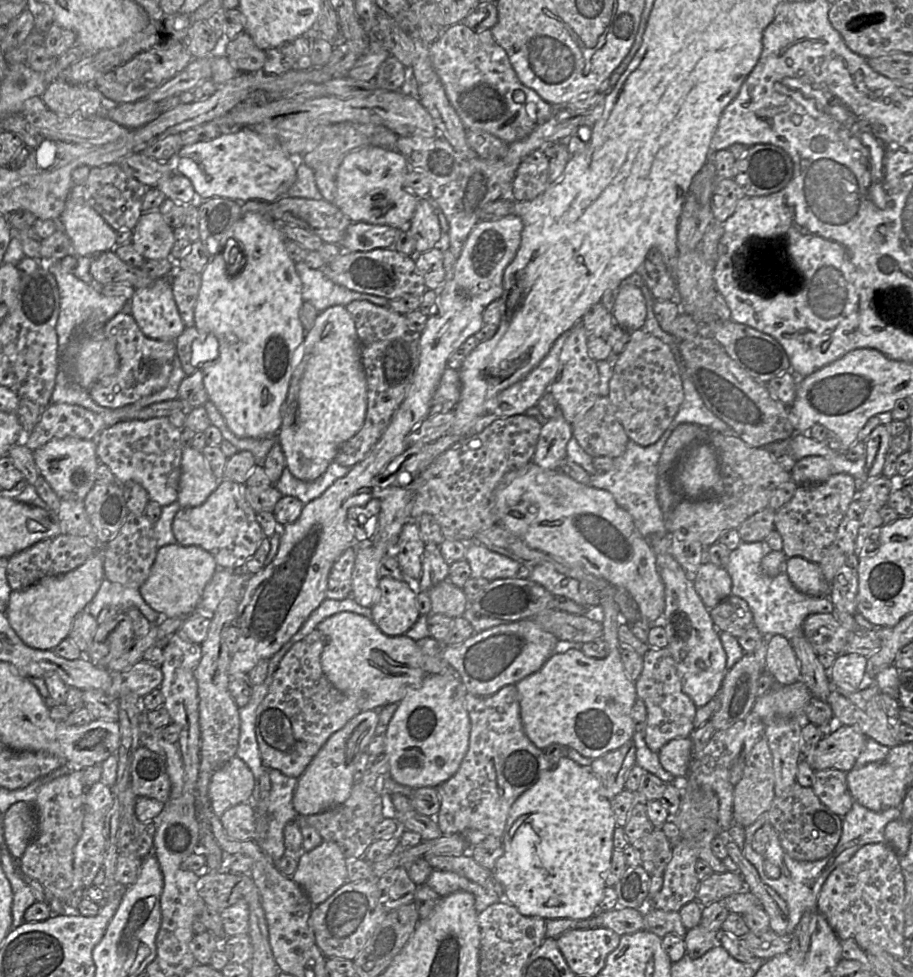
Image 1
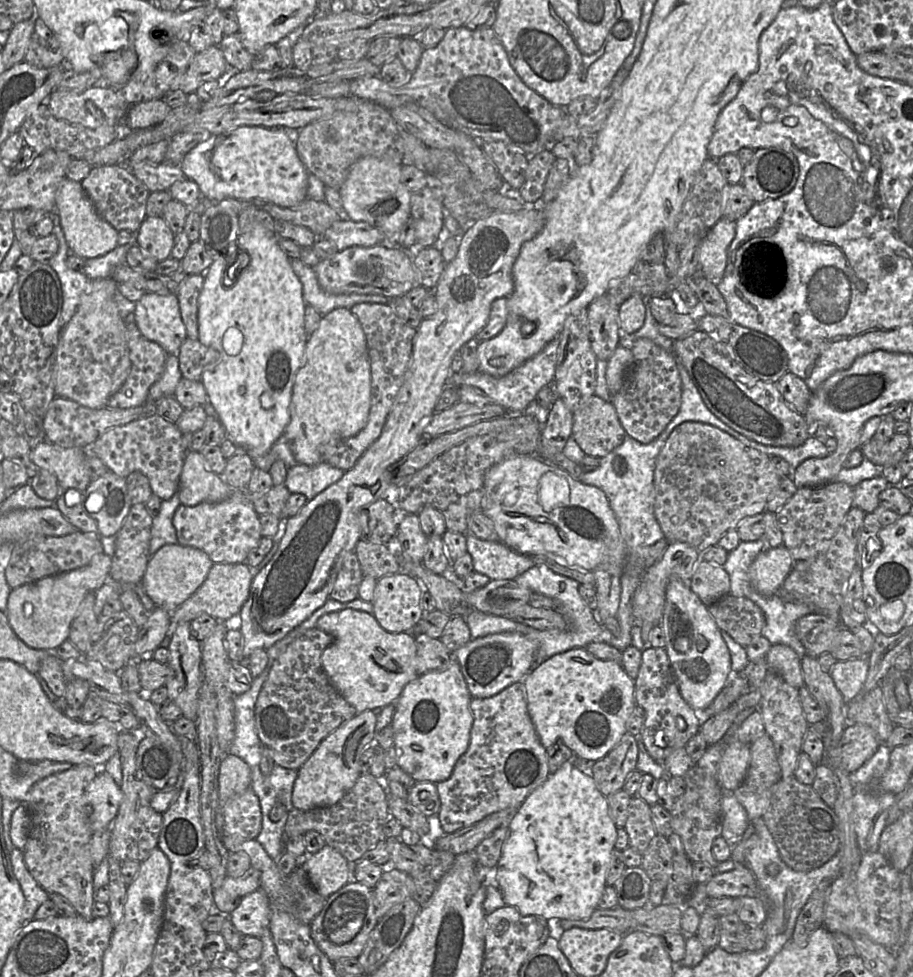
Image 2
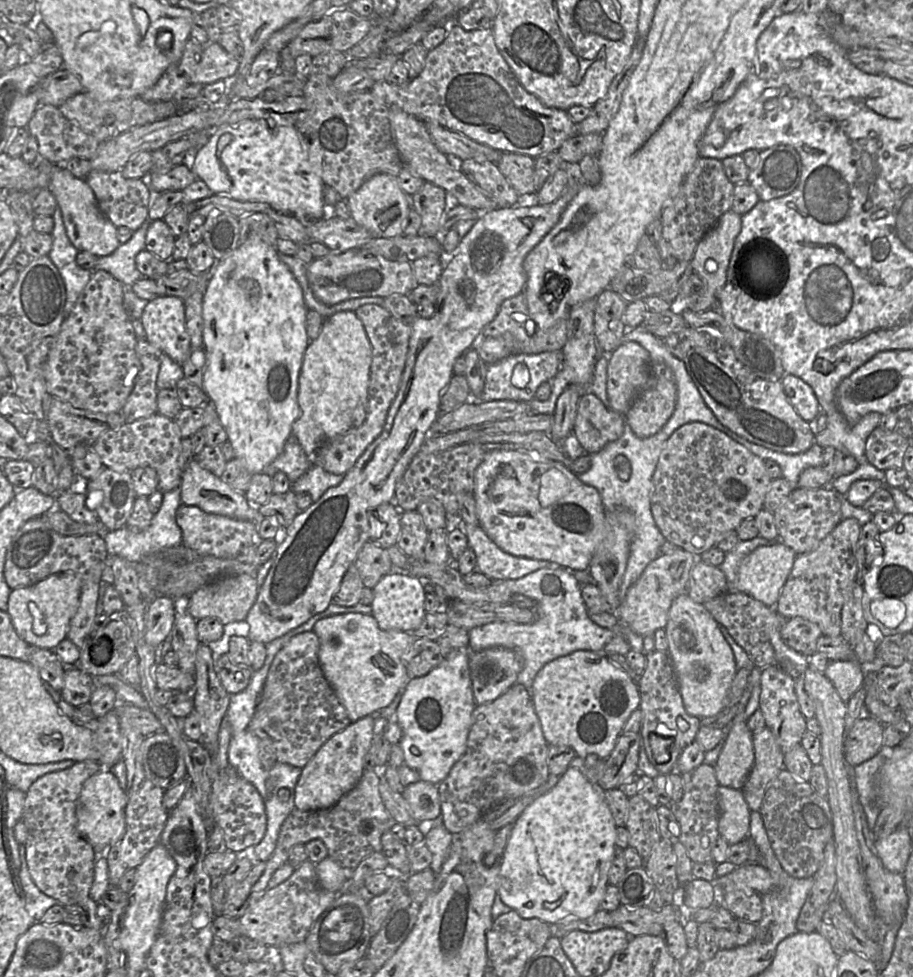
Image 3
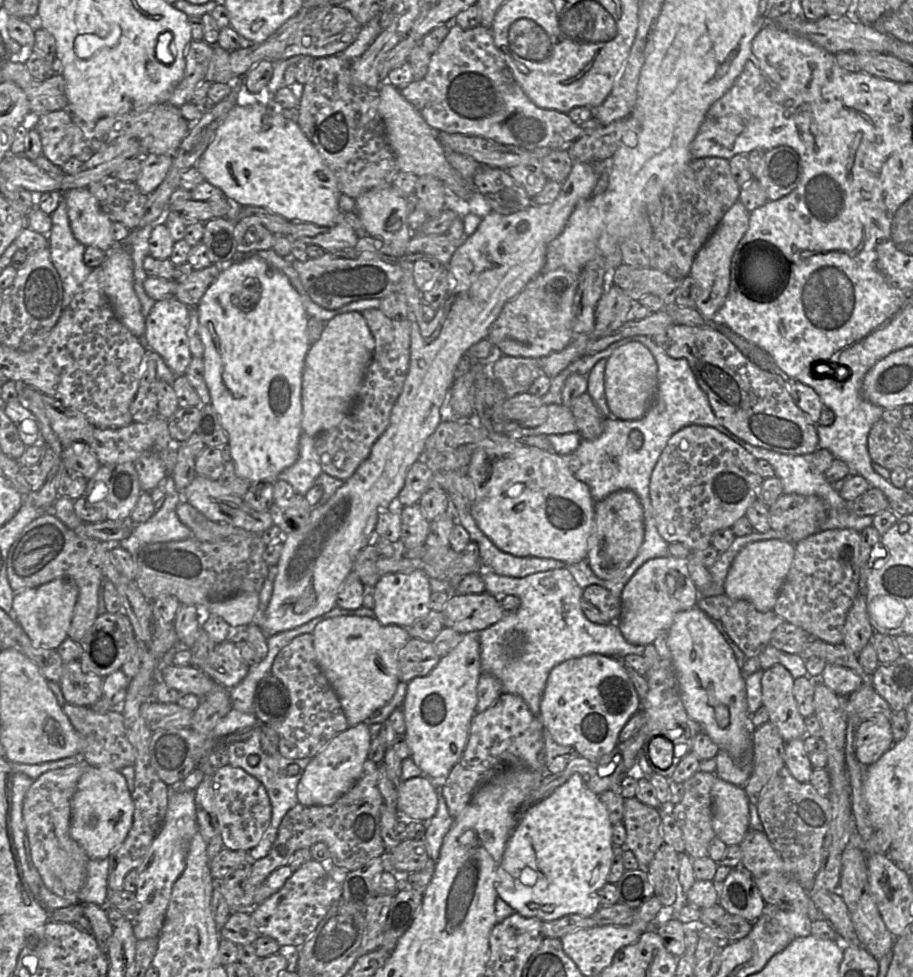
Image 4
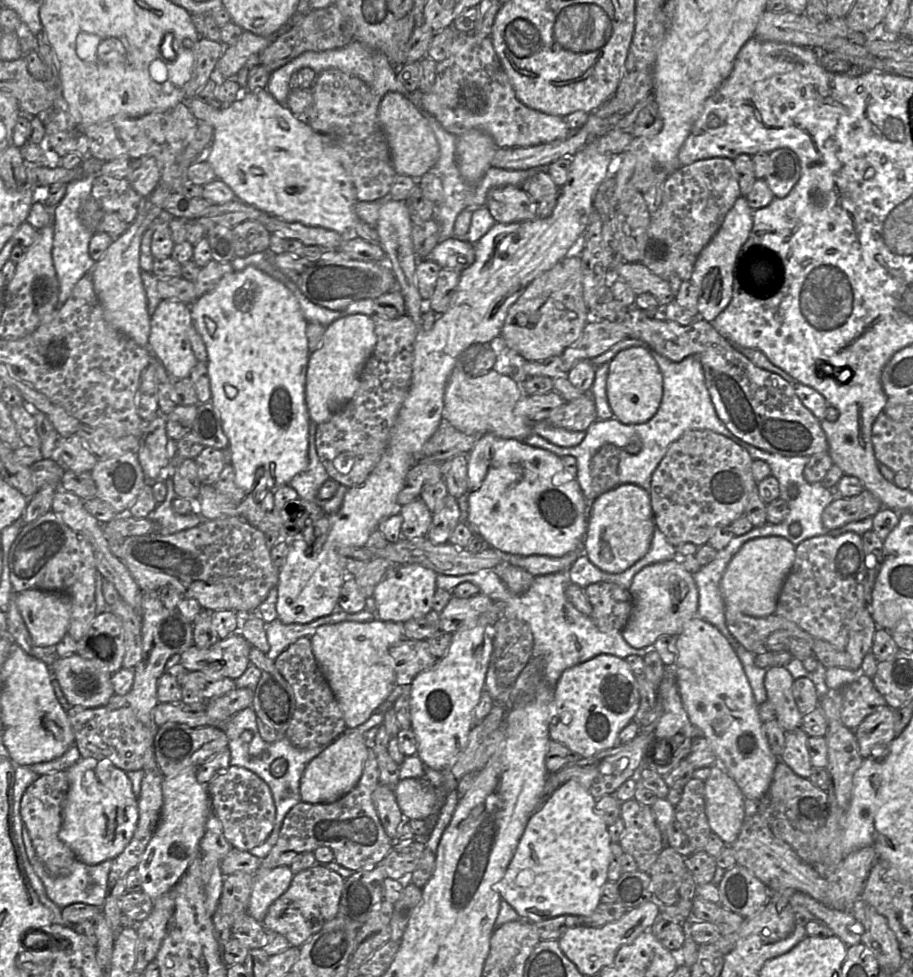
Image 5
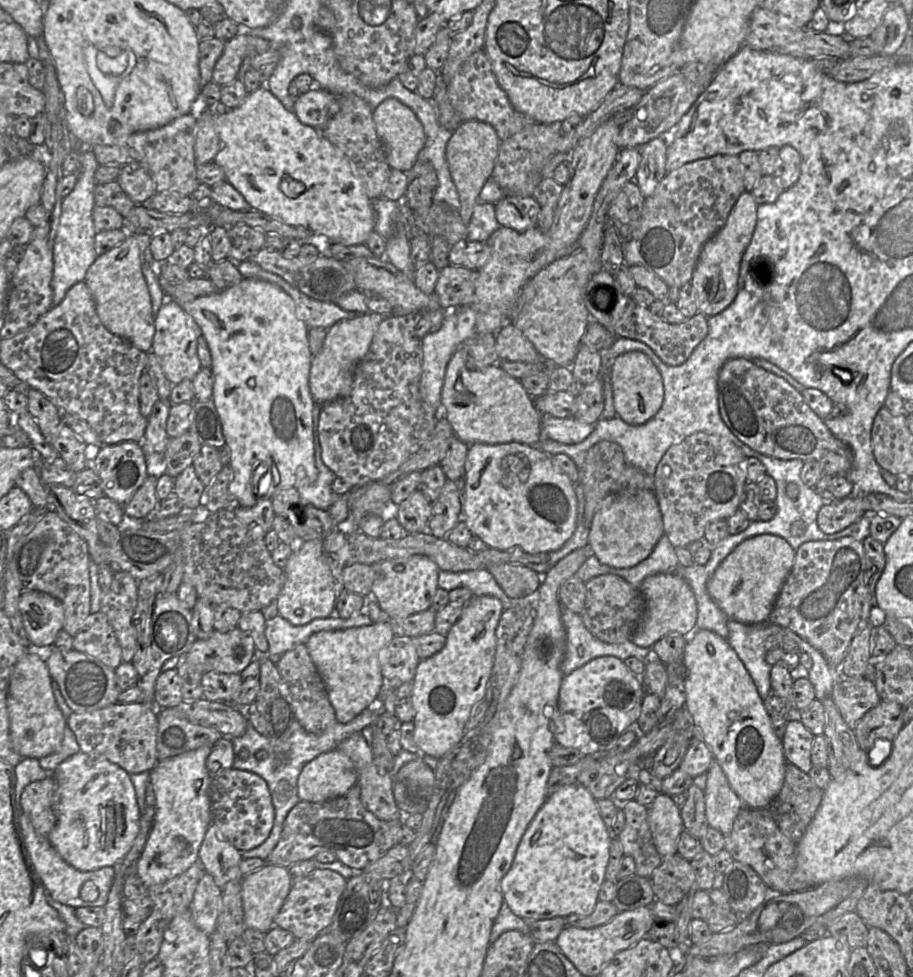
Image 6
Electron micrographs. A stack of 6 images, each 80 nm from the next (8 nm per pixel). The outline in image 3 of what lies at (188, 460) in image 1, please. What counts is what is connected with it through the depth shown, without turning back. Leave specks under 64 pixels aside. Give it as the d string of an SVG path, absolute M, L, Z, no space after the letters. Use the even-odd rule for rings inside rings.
M196 458L182 472L180 496L183 504L197 506L207 513L250 521L256 525L259 525L265 518L257 508L247 502L244 493L236 492L220 477L201 467Z

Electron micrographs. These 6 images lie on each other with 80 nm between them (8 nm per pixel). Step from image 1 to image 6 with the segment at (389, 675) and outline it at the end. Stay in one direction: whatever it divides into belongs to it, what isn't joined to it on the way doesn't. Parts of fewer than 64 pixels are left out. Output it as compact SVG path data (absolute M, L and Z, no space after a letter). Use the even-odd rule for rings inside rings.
M386 621L342 630L320 631L310 636L306 646L326 686L338 722L350 722L378 697L384 682L379 653L394 636L390 622Z

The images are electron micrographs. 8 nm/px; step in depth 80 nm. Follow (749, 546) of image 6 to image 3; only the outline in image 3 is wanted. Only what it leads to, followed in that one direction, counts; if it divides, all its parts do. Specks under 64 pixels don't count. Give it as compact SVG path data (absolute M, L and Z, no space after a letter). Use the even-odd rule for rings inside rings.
M781 541L756 548L742 561L735 590L753 597L769 608L774 608L796 555Z

